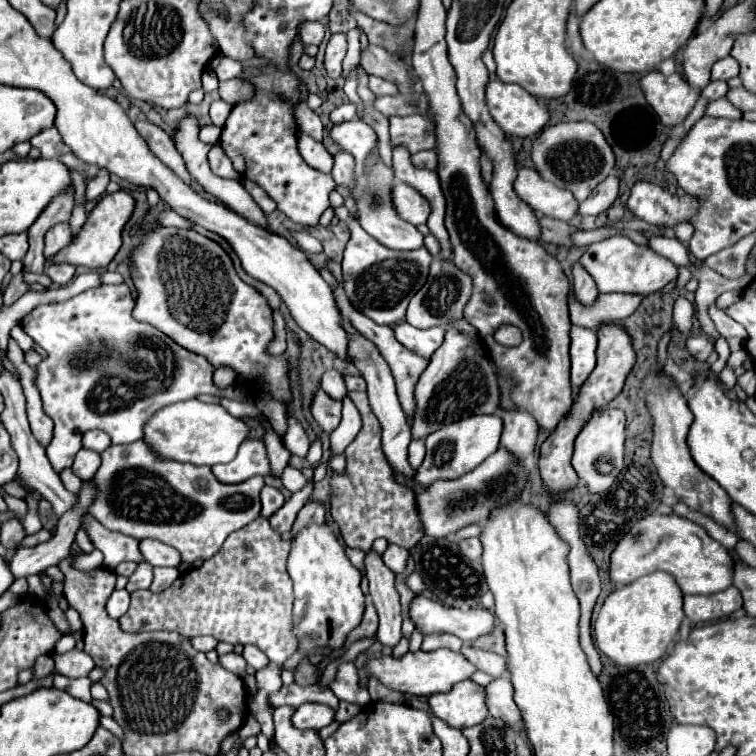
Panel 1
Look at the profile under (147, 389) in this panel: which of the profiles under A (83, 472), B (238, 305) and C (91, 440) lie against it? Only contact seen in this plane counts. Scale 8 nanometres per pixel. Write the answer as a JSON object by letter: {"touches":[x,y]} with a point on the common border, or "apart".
{"A":{"touches":[74,456]},"B":{"touches":[169,337]},"C":{"touches":[101,430]}}

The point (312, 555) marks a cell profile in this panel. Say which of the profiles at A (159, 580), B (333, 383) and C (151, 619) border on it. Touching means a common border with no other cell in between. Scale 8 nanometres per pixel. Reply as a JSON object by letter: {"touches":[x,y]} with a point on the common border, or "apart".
{"A":"apart","B":"apart","C":{"touches":[293,595]}}

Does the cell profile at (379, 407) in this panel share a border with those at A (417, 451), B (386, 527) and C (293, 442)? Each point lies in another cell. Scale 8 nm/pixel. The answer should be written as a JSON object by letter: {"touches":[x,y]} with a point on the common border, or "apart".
{"A":{"touches":[407,459]},"B":{"touches":[381,433]},"C":"apart"}

